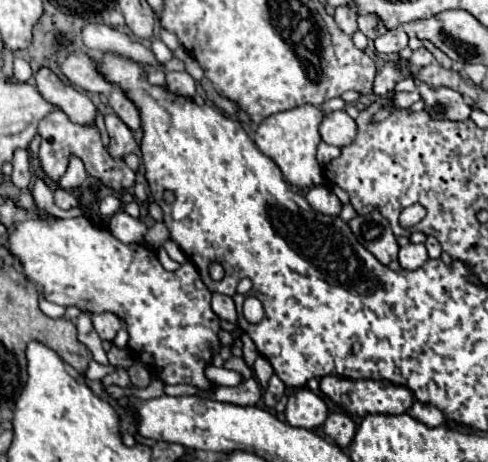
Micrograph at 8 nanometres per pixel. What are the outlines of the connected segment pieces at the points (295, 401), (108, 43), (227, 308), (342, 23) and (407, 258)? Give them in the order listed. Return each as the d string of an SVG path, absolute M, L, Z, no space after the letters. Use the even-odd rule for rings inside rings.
M300 388L294 394L290 394L284 414L290 426L318 428L326 420L328 408L318 394L310 392L308 388Z
M88 24L82 30L84 36L84 44L90 50L100 50L100 52L116 52L122 54L134 62L140 64L158 64L158 60L154 58L154 52L144 48L142 44L134 42L132 38L128 38L126 34L106 26L106 24Z
M212 294L212 310L220 318L236 324L236 308L234 308L234 300L232 298L226 298L224 294Z
M340 6L336 8L336 14L334 14L334 20L336 24L340 26L342 32L346 32L348 36L354 36L354 32L358 30L358 22L356 22L356 14L348 8L348 6Z
M408 244L408 246L402 246L398 260L400 260L400 266L404 270L416 270L416 268L420 268L428 260L426 246L424 244Z

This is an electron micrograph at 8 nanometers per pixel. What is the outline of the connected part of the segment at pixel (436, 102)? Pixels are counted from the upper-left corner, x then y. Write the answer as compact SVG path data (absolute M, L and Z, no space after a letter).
M420 84L418 92L424 100L424 110L432 118L446 118L446 120L466 120L470 118L472 108L462 100L462 96L446 86L430 86Z

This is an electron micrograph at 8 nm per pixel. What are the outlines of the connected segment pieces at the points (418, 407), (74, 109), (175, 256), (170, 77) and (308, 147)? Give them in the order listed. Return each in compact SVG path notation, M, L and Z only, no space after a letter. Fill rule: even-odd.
M414 402L414 406L408 412L410 416L414 416L416 420L424 422L426 426L442 426L446 424L446 416L442 414L442 410L438 410L436 406L424 404L424 402Z
M40 68L34 80L36 80L36 88L40 90L40 94L50 104L58 106L74 124L80 124L80 126L96 124L96 106L86 94L62 82L48 68Z
M166 240L162 246L166 248L166 252L168 252L168 256L170 256L172 260L176 260L176 262L180 262L180 264L184 264L184 262L188 260L188 258L186 258L186 254L180 250L180 246L178 246L178 244L174 244L172 240Z
M166 72L166 88L186 98L196 94L196 82L188 72Z
M304 104L286 112L278 112L268 116L258 128L254 136L254 144L260 152L276 162L284 180L298 188L312 188L324 184L324 174L320 164L316 162L316 146L320 144L318 124L322 122L322 112L316 106Z

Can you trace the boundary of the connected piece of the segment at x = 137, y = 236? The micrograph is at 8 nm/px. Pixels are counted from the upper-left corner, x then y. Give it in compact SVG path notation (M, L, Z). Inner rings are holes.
M118 210L112 220L108 222L108 230L120 240L120 242L142 242L146 234L146 224L140 218L132 218L124 210Z

